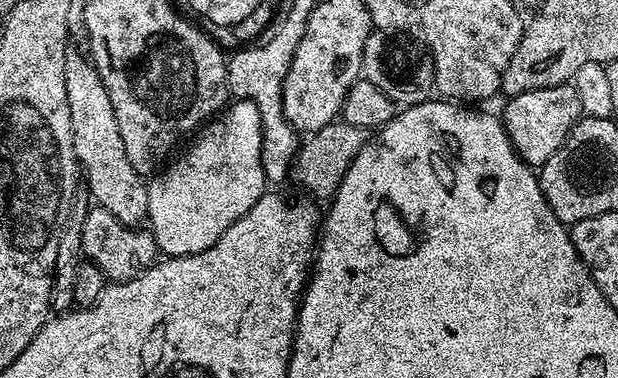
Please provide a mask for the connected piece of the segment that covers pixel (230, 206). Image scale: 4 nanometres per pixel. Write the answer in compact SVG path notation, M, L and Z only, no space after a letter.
M235 99L193 140L194 145L179 160L171 159L148 184L148 228L154 233L159 253L166 258L208 250L232 222L244 218L256 206L268 188L260 162L260 110L256 110L251 100Z

